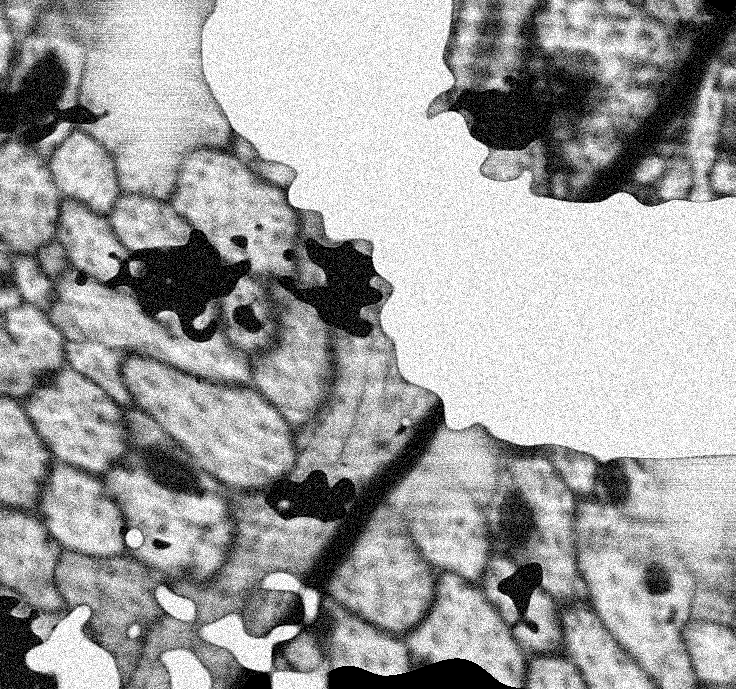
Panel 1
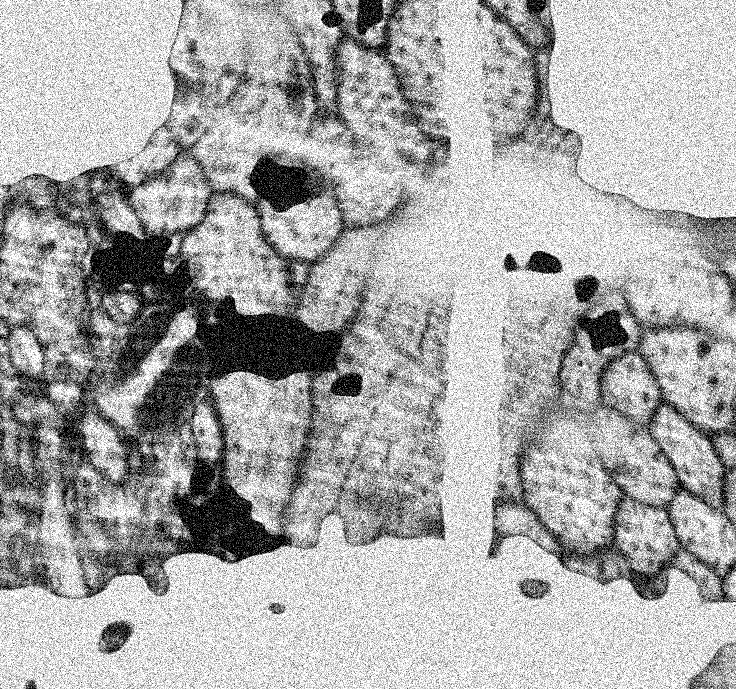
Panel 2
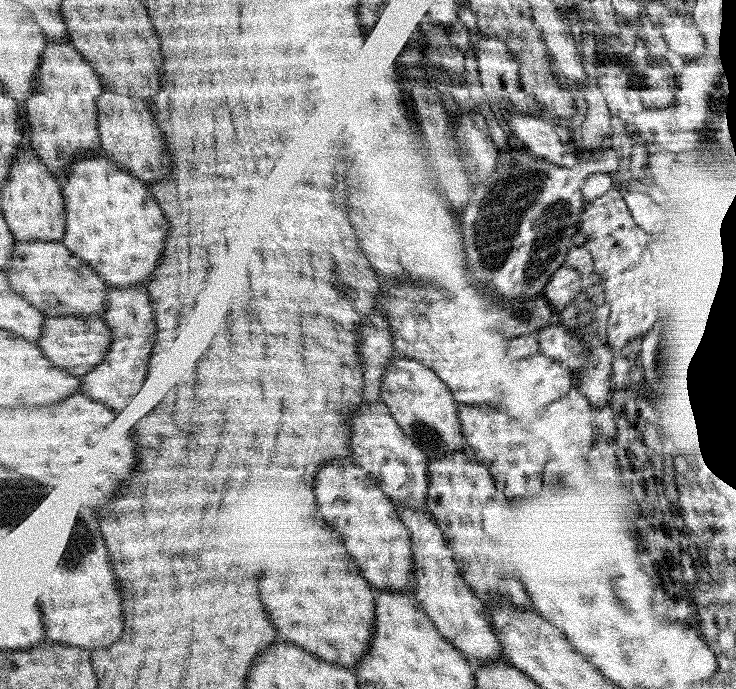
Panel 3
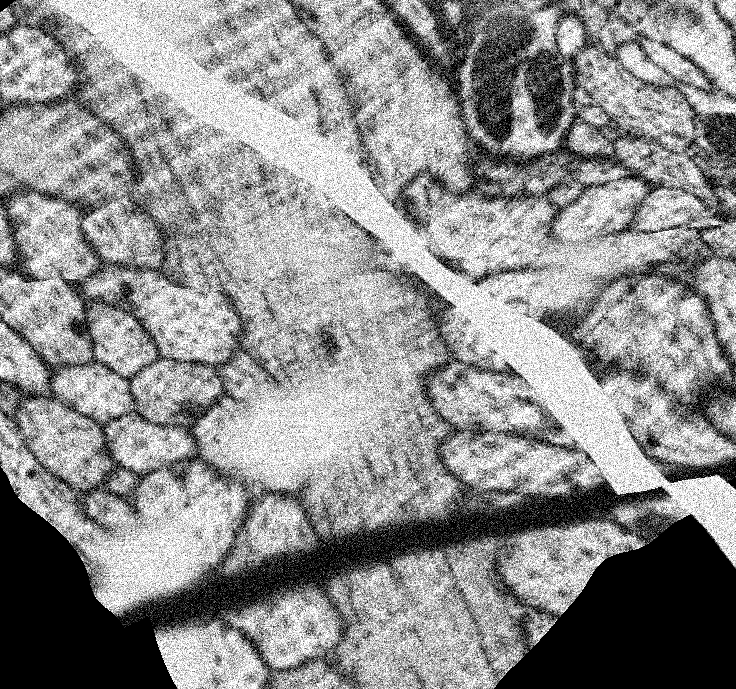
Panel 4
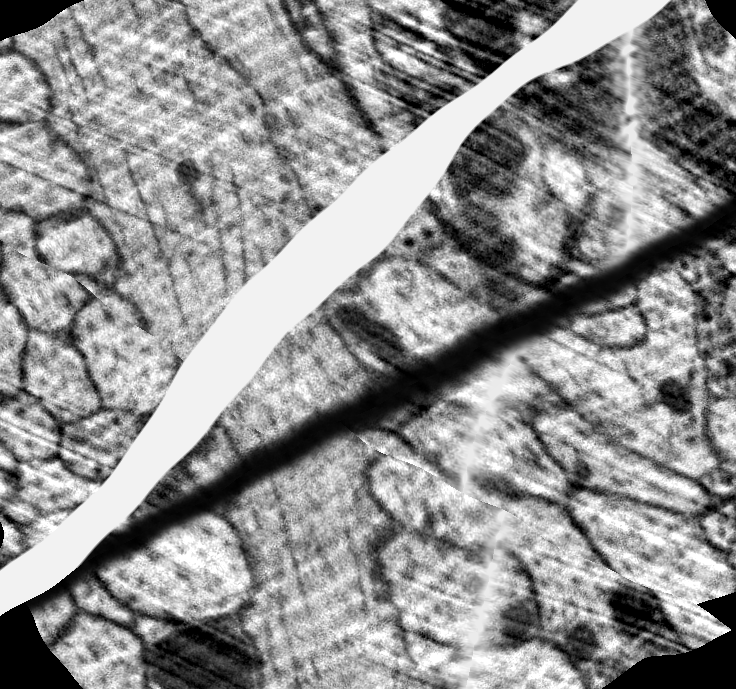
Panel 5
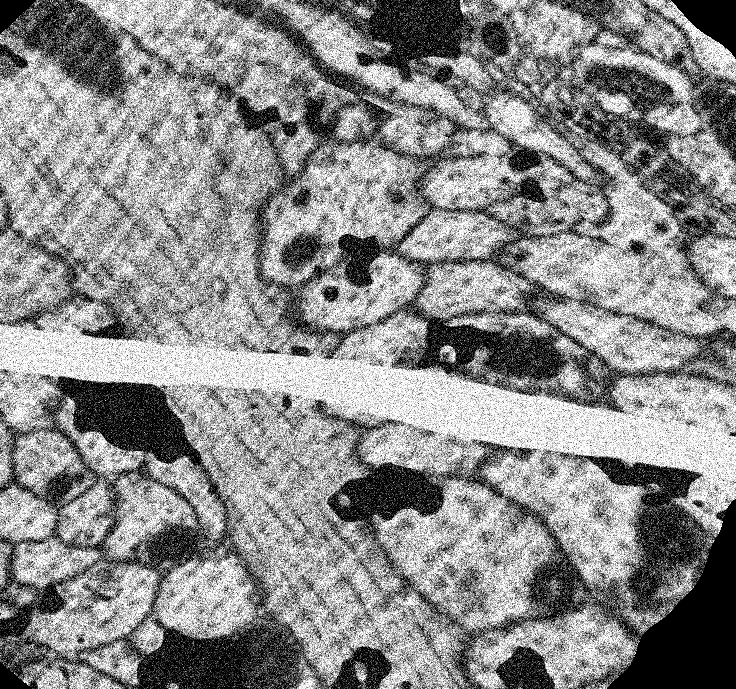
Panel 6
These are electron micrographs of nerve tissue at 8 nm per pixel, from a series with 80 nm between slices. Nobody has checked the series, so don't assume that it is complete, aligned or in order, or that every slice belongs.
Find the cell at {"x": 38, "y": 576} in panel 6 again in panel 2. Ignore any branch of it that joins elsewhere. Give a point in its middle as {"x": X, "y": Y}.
{"x": 689, "y": 453}

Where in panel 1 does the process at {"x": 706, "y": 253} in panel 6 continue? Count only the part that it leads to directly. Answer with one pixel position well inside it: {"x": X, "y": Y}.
{"x": 718, "y": 655}

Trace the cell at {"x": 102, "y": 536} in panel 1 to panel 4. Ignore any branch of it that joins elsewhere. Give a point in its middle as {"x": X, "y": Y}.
{"x": 226, "y": 668}

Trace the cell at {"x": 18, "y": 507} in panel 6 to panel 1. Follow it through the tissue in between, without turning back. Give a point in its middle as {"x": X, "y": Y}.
{"x": 85, "y": 170}

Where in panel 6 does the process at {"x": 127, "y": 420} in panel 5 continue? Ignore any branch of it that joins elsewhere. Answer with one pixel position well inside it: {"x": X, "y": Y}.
{"x": 89, "y": 518}

